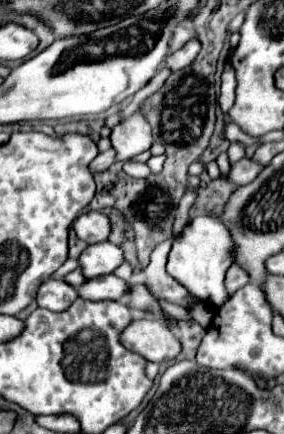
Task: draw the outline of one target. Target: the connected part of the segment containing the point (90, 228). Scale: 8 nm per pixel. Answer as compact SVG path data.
M90 210L90 212L84 212L76 218L74 230L76 230L78 238L84 240L86 244L104 242L110 236L110 218L104 212Z

